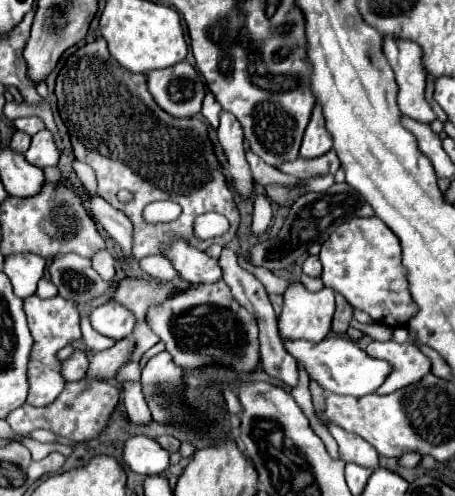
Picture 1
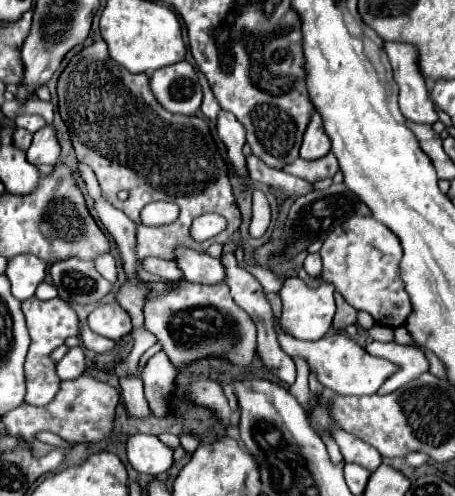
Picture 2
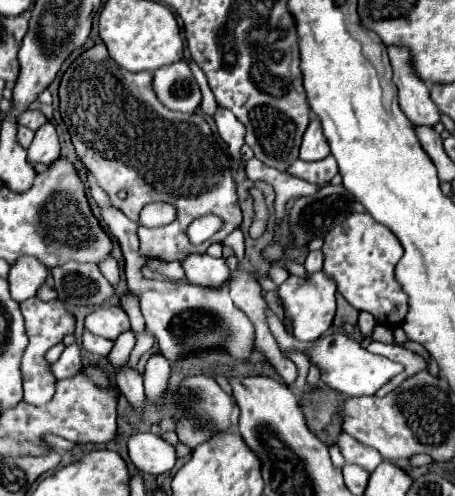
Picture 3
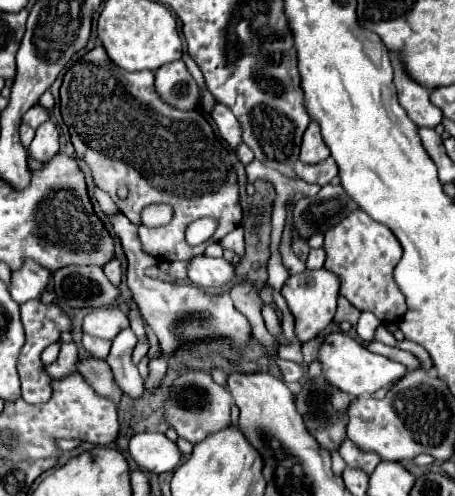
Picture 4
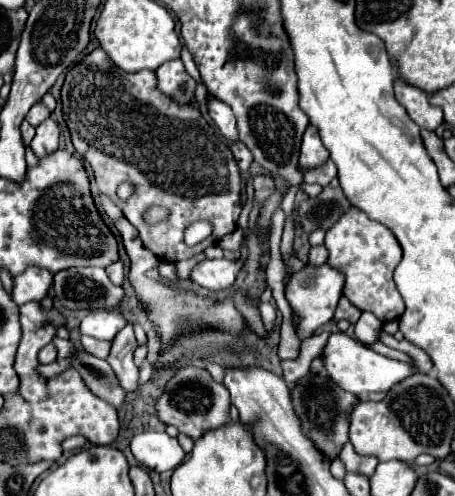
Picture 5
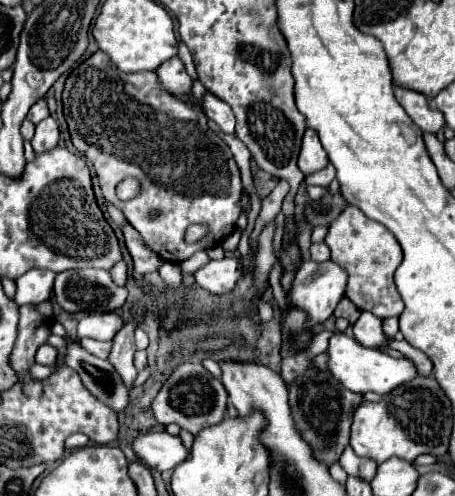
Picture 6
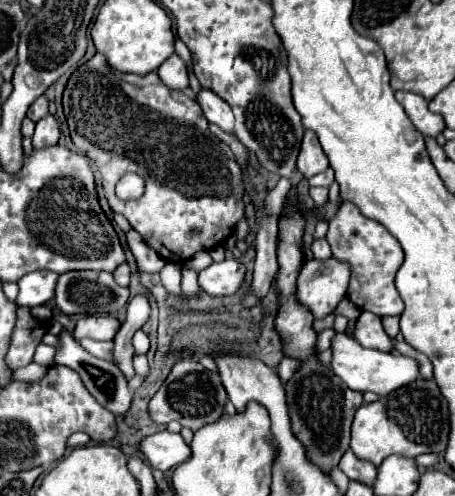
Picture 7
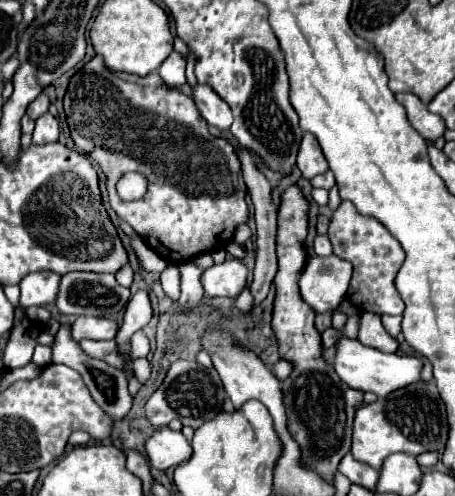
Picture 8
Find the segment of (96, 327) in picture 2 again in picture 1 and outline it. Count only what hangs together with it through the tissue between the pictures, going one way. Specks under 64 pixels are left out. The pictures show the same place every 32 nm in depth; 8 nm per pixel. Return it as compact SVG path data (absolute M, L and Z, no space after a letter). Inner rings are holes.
M106 302L94 308L90 314L90 320L92 320L92 326L100 334L114 338L114 340L122 340L130 336L136 326L134 312L128 312L128 308L124 308L118 302Z

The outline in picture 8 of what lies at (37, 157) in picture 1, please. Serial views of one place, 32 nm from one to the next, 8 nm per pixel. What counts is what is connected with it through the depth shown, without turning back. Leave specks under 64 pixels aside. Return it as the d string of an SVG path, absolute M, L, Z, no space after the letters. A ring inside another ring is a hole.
M48 112L44 116L40 116L36 120L36 128L34 128L34 134L32 134L32 142L34 144L50 144L50 142L56 142L58 140L58 122L56 118Z

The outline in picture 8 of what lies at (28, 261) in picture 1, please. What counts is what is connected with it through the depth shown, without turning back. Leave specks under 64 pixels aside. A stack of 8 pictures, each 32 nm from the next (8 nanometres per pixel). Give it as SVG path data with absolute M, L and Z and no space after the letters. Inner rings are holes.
M32 272L20 280L20 306L48 306L56 300L60 276L54 272Z

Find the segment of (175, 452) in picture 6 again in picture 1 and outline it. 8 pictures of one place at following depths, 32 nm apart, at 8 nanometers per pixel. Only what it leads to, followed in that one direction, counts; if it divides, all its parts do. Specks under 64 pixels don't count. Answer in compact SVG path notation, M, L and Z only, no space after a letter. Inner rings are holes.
M132 436L124 442L122 458L136 474L162 474L168 468L170 454L148 436Z

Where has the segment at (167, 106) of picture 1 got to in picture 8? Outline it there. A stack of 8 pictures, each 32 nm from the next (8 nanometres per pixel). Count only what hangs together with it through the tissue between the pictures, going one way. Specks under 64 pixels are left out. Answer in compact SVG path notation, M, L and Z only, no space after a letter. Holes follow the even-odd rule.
M172 52L158 68L158 74L164 80L164 84L170 84L172 88L180 88L182 84L186 84L184 72L186 72L186 60L178 52Z

